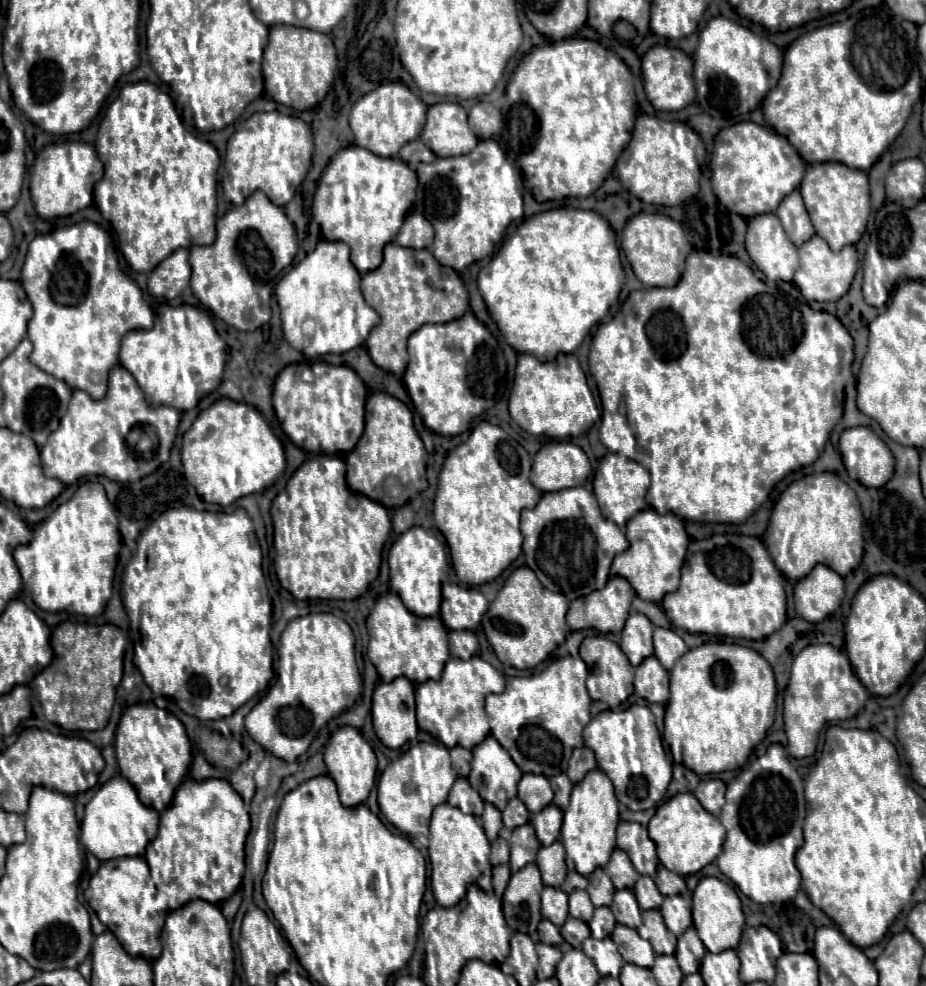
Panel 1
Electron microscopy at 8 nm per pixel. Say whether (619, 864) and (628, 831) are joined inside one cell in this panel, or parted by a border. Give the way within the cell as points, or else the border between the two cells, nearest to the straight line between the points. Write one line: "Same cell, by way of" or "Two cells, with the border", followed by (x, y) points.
Two cells, with the border (616, 847), (627, 853), (635, 870), (640, 875)

